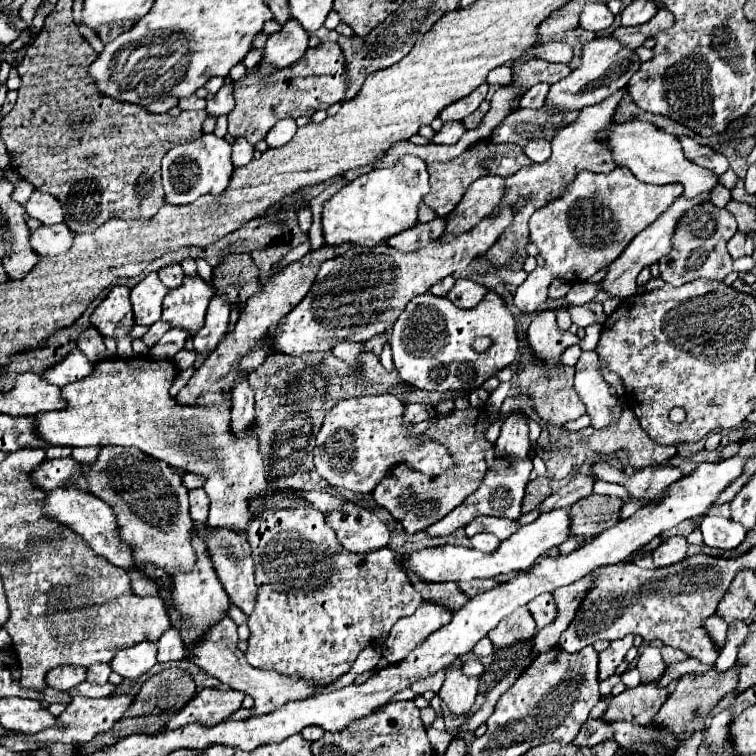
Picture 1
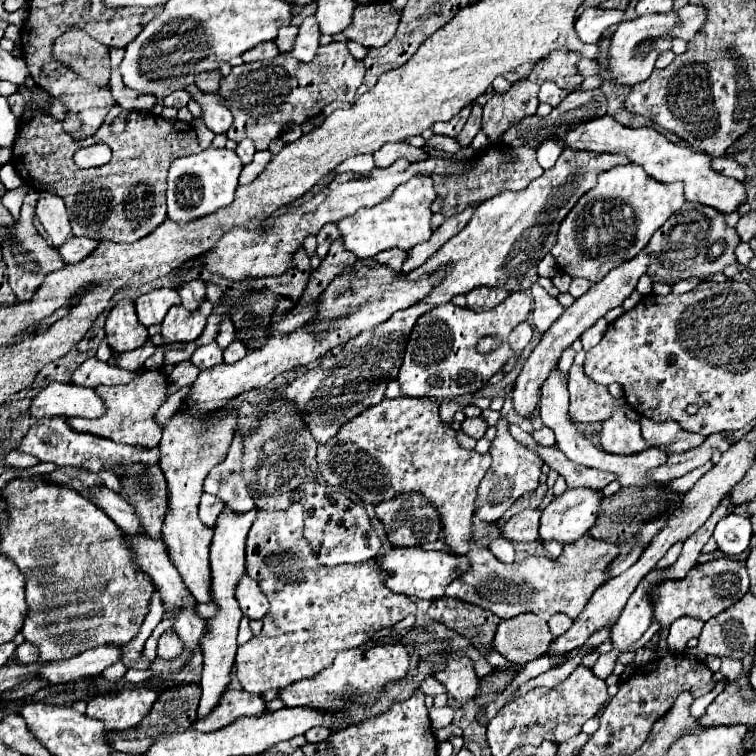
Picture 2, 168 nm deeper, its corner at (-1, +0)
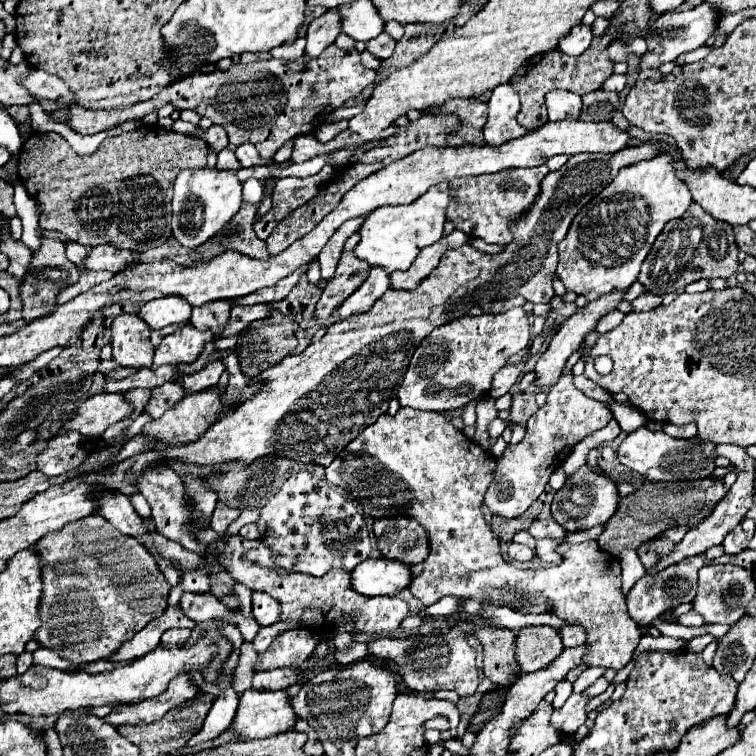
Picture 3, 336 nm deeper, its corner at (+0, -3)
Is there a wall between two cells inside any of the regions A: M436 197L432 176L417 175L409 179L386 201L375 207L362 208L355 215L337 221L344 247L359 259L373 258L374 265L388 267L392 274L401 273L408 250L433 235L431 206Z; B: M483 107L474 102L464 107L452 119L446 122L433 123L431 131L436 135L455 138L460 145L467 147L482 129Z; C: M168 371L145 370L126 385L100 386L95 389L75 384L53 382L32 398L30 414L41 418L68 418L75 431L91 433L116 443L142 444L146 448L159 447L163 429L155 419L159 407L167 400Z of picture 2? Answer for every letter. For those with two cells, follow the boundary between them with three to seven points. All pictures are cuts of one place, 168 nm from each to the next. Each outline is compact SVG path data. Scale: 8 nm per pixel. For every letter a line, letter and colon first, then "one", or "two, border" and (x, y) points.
A: two, border (406, 252), (400, 249), (385, 249), (372, 257)
B: two, border (473, 105), (463, 127), (454, 137)
C: two, border (96, 389), (104, 399), (106, 412), (95, 418), (68, 418)

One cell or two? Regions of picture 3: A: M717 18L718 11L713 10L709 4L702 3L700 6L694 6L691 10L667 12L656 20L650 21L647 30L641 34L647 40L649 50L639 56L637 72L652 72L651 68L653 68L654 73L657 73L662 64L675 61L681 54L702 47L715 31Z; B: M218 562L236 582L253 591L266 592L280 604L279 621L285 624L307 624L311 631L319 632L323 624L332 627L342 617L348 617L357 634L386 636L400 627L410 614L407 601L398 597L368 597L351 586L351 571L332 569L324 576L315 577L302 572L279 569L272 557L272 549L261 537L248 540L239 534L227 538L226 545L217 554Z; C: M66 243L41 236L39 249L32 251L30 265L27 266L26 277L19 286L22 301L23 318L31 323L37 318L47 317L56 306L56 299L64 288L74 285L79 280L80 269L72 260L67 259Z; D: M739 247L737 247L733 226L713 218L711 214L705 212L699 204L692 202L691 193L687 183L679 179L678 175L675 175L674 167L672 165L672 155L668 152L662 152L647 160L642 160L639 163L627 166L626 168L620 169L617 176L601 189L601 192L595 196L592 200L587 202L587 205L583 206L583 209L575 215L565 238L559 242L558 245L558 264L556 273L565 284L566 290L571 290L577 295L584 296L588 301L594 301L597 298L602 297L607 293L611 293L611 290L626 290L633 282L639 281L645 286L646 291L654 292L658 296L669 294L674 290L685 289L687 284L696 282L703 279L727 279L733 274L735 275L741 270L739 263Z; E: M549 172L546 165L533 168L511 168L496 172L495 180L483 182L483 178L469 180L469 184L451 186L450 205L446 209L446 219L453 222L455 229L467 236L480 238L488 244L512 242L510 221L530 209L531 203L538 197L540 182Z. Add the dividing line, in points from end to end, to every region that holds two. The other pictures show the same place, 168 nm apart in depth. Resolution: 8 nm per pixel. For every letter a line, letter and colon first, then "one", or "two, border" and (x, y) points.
A: one
B: one
C: one
D: two, border (692, 203), (680, 217), (670, 220), (662, 228), (641, 262), (638, 280)
E: one

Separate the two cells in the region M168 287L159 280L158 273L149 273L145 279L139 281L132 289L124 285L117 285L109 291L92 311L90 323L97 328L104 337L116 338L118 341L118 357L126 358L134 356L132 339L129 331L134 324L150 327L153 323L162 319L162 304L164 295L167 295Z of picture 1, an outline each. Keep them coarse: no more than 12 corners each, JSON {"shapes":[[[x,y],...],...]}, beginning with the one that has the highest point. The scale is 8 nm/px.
{"shapes":[[[149,273],[130,289],[134,324],[162,319],[168,287]],[[117,285],[92,311],[90,323],[116,338],[118,357],[134,356],[130,289]]]}

